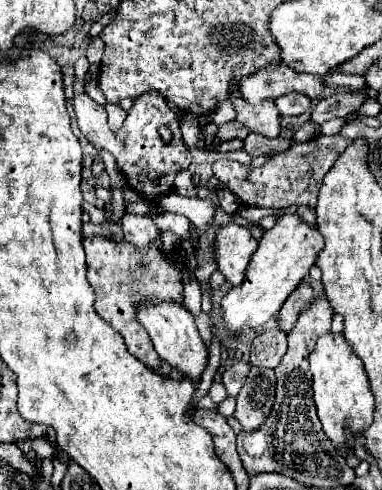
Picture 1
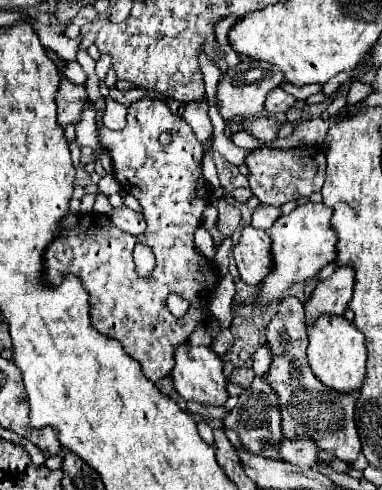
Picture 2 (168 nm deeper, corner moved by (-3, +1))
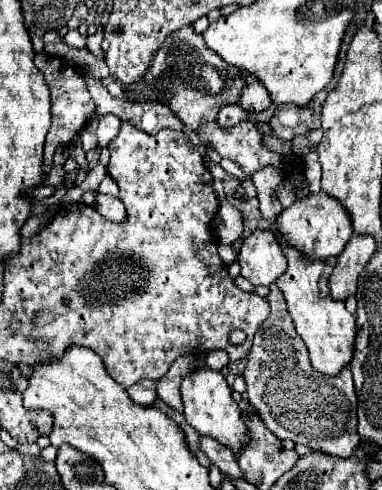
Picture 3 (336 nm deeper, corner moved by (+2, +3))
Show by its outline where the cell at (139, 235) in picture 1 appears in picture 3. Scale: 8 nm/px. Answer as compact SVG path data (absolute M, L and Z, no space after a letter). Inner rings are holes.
M97 193L95 209L97 209L107 221L113 221L113 223L123 223L123 221L127 221L125 205L123 205L123 201L117 199L117 197L109 197L109 195Z

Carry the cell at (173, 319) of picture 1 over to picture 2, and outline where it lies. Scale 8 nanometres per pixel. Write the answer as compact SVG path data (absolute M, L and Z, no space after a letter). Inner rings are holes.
M188 343L180 345L180 349L176 351L176 367L172 371L172 381L174 381L174 389L186 401L222 407L228 399L226 377L222 375L222 359L218 359L210 347L190 347Z

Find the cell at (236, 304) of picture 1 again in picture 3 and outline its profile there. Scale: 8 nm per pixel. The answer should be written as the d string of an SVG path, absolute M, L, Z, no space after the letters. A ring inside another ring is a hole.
M321 191L317 195L297 199L289 209L283 209L283 213L275 219L275 233L279 237L279 243L297 249L305 259L325 261L329 257L337 257L343 251L345 243L351 237L351 221L347 211Z

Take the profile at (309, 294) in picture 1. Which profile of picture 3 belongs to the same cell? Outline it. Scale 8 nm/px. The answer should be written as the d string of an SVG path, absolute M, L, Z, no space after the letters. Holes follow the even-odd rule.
M273 283L267 303L271 313L261 329L255 333L255 341L245 367L245 383L249 403L255 407L267 429L281 441L289 439L295 445L307 445L315 451L351 457L355 447L359 447L357 435L357 397L349 367L337 377L327 377L317 373L305 349L303 339L295 333L287 303L283 301L281 289Z

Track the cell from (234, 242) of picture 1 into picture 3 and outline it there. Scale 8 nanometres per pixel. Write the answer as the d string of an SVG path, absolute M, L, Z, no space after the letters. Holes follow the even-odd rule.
M257 229L243 239L237 263L241 265L241 275L257 285L271 285L287 269L287 257L273 231Z

